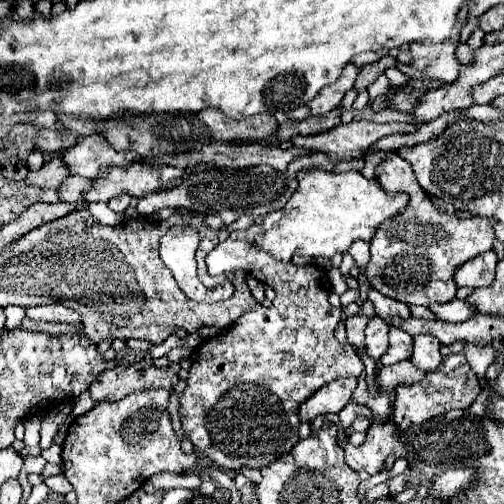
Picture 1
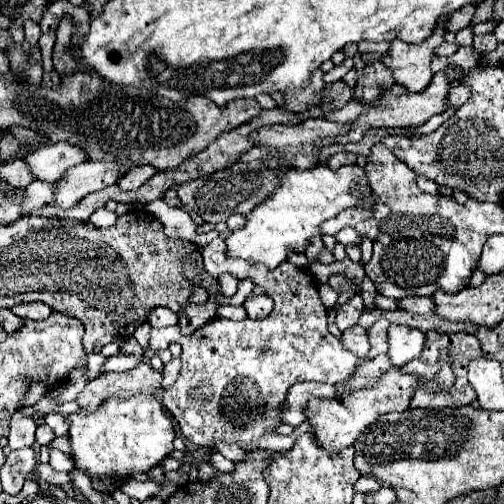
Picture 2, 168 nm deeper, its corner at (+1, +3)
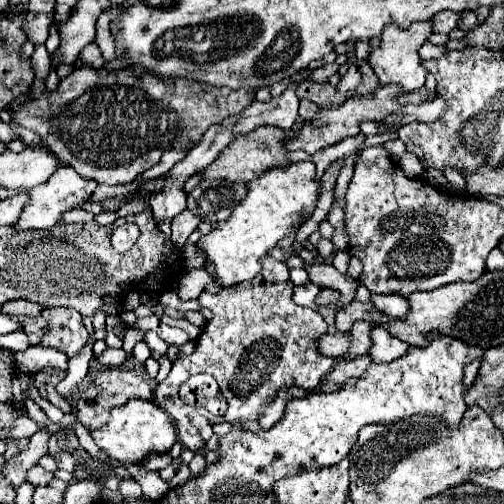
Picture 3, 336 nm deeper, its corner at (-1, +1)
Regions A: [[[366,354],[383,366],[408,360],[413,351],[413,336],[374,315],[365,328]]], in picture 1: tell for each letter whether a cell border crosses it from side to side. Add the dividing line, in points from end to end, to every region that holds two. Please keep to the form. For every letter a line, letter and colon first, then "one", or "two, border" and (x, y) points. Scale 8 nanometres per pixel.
A: two, border (389, 326), (387, 331), (387, 348), (379, 360)

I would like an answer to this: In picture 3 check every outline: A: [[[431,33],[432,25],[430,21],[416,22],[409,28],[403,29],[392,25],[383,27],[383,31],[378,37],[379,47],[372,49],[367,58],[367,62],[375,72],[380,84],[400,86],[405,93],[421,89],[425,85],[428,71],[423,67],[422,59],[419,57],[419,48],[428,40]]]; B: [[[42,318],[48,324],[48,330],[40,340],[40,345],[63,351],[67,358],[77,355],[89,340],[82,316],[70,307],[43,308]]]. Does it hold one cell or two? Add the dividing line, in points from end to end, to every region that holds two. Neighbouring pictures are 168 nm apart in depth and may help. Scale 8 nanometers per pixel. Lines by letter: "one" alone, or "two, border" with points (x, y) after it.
A: one
B: one

